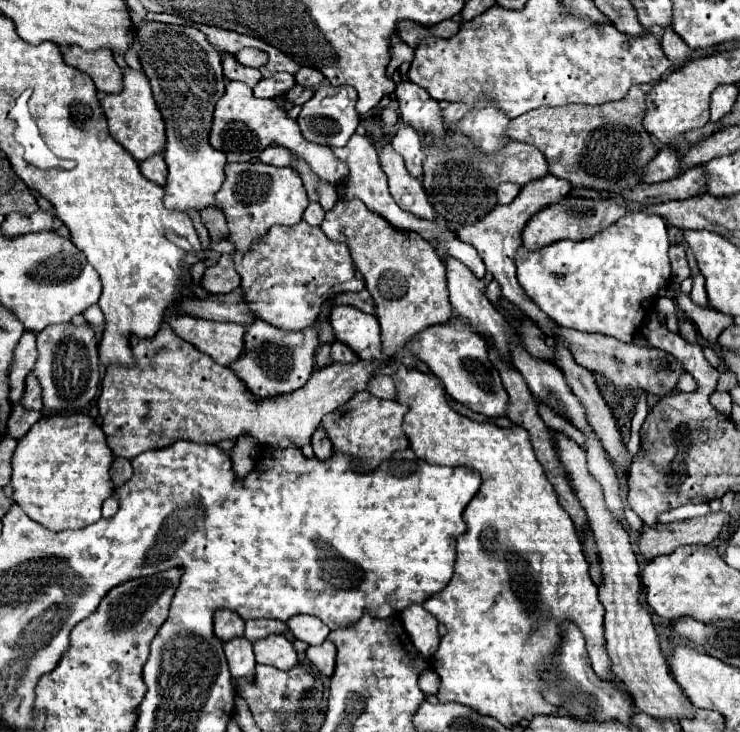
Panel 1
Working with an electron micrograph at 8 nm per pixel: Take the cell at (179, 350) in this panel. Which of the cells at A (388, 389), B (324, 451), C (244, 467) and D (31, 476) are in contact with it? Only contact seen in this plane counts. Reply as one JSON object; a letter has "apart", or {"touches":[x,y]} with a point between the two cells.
{"A":{"touches":[369,380]},"B":{"touches":[313,433]},"C":{"touches":[247,436]},"D":{"touches":[106,440]}}

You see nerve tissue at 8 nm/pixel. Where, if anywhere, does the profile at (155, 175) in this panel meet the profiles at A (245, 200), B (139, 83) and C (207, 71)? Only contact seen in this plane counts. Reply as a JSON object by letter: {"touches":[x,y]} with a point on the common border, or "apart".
{"A":"apart","B":{"touches":[150,156]},"C":{"touches":[166,167]}}

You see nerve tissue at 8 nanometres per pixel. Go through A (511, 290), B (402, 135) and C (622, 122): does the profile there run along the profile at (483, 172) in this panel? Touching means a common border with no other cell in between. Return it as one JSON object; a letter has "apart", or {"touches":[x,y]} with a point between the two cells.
{"A":{"touches":[471,222]},"B":{"touches":[425,157]},"C":{"touches":[537,148]}}

